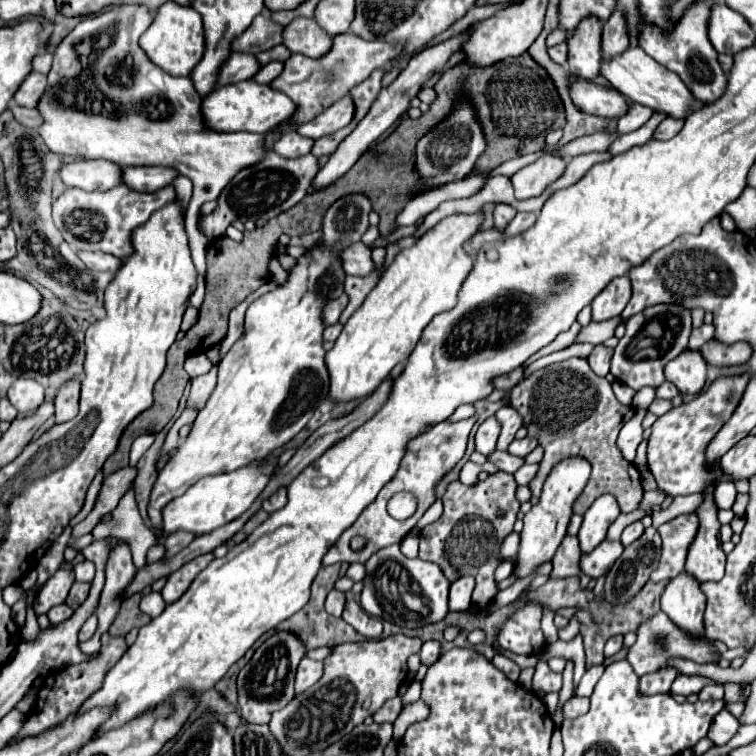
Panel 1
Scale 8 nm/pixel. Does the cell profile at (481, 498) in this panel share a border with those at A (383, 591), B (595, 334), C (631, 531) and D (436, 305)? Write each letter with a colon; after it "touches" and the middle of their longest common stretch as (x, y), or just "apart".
A: touches (437, 565)
B: apart
C: apart
D: apart

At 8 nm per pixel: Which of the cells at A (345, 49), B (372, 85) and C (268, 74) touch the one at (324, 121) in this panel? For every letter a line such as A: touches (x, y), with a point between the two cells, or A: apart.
A: touches (322, 111)
B: touches (353, 106)
C: apart

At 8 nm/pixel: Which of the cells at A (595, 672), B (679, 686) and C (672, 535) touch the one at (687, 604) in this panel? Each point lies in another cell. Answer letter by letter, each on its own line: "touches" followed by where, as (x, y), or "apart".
A: apart
B: apart
C: touches (675, 577)

